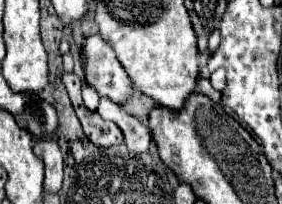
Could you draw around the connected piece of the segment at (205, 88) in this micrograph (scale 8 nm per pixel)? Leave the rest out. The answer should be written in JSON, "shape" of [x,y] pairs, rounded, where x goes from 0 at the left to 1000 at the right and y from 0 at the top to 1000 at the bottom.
{"shape":[[[702,387],[695,446],[709,446],[716,466],[738,466],[752,495],[780,495],[780,456],[745,417],[745,397],[738,397],[738,387]]]}

